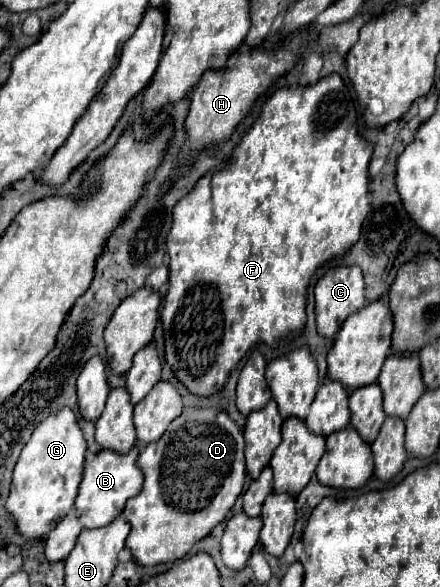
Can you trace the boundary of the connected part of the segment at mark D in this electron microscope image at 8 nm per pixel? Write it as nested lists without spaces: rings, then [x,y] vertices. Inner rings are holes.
[[[188,407],[158,441],[146,445],[140,451],[138,467],[144,473],[144,487],[136,497],[128,499],[122,511],[122,515],[130,523],[130,535],[126,537],[126,547],[132,551],[132,557],[142,565],[176,561],[182,559],[198,539],[206,537],[216,523],[224,521],[236,497],[242,493],[246,477],[244,437],[240,427],[230,419],[228,413],[218,411],[214,407],[206,409]]]

